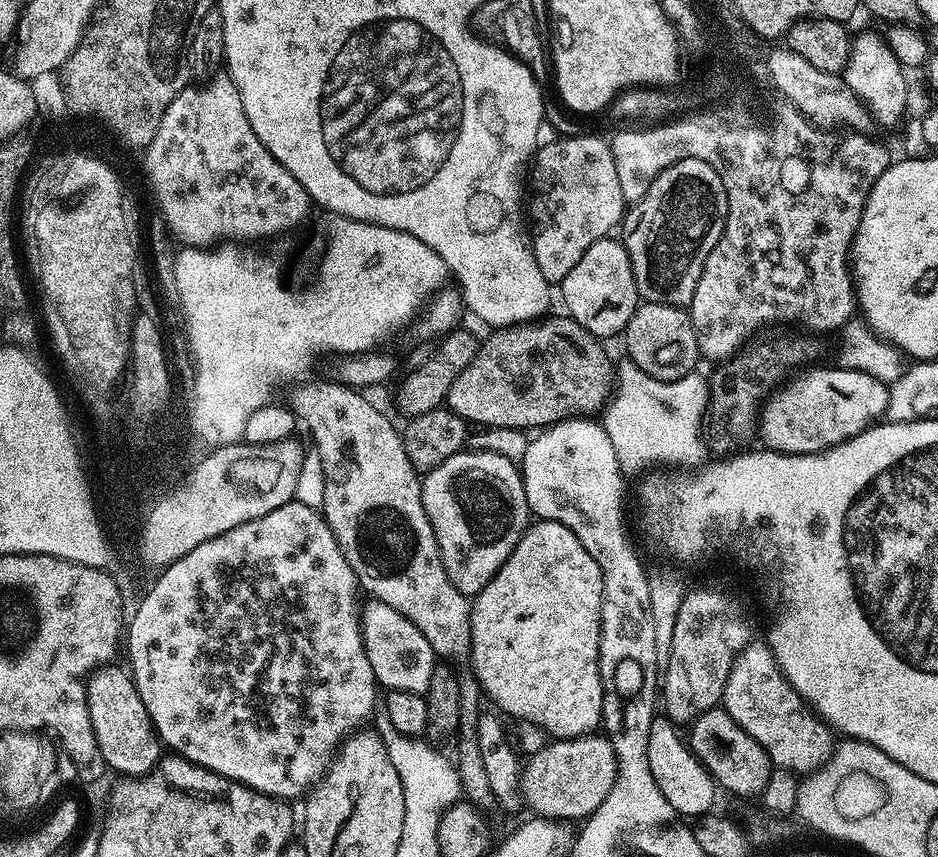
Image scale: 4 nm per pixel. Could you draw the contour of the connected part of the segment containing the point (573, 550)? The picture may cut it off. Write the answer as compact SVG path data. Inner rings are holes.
M537 519L529 523L510 558L502 562L498 574L471 601L471 666L483 695L492 699L505 717L534 722L549 737L573 740L576 736L595 733L604 719L600 677L601 606L602 570L586 554L586 546L558 522Z

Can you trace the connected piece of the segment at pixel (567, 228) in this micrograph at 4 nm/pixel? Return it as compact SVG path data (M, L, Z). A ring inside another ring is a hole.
M586 134L554 139L537 147L530 168L530 243L542 278L559 286L594 242L605 239L611 228L621 227L626 201L607 139Z

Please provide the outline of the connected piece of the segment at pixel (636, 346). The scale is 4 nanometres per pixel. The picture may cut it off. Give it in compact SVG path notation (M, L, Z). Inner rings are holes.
M637 304L630 322L622 333L627 359L650 377L660 381L681 379L694 372L696 360L701 359L698 338L692 325L692 313L687 307L665 304Z

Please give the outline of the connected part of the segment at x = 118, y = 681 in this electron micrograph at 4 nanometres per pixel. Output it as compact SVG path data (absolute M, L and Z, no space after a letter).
M109 662L96 668L86 681L90 722L94 726L98 750L105 765L111 771L113 768L120 772L116 774L130 778L148 776L162 760L160 737L152 727L146 706L142 706L142 698L131 675L123 667L115 668L114 665L115 663Z

